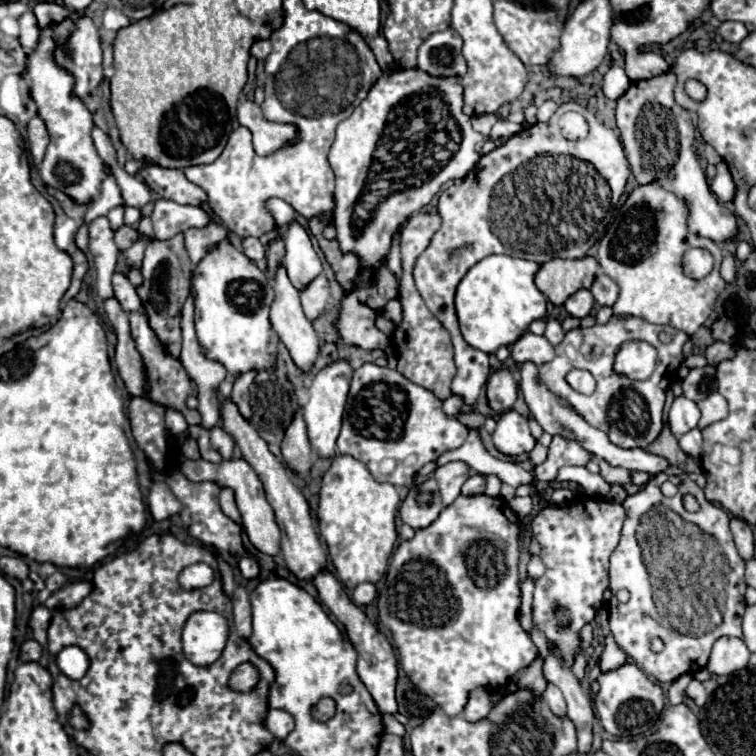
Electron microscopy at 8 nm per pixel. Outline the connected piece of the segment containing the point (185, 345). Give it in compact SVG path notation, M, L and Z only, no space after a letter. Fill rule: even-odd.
M188 297L182 309L182 355L180 361L186 367L188 375L198 385L198 413L202 417L200 427L212 429L220 421L220 399L218 385L226 377L226 371L218 367L218 363L210 363L206 355L202 355L196 339L194 323L194 299Z

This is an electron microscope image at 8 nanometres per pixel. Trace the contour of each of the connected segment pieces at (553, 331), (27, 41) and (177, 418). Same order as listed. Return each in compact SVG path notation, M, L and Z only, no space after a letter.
M548 319L548 327L546 327L546 333L544 333L544 337L550 341L550 345L558 345L562 339L564 339L564 329L562 329L562 325L560 325L560 321L556 321L556 319Z
M28 11L18 21L20 21L20 43L22 43L22 47L34 51L34 47L38 43L38 35L40 35L36 15L32 11Z
M173 409L166 410L165 424L168 436L179 434L188 428L188 424L183 415Z

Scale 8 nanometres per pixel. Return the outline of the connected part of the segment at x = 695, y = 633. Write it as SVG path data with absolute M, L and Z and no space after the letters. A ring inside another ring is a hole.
M676 469L662 471L654 475L640 493L628 495L622 505L626 511L622 539L610 557L610 631L620 649L624 649L626 655L650 679L660 683L672 683L684 673L692 675L698 669L704 669L710 649L718 637L744 637L744 559L736 551L728 527L728 513L722 507L706 501L702 489L686 473L680 473ZM664 481L672 481L678 487L678 493L674 497L662 495L660 485ZM686 495L696 497L696 501L700 503L700 509L696 513L684 509L682 499ZM674 513L678 513L688 523L682 523L682 519L678 519L678 515ZM618 589L630 591L630 601L626 605L616 601ZM716 609L720 611L722 619L716 619ZM658 617L666 619L666 623ZM652 637L660 637L664 641L662 653L650 651Z

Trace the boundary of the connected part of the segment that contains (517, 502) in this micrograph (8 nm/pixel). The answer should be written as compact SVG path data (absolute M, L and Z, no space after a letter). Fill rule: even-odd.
M514 497L510 501L510 507L518 517L526 517L532 511L532 497Z

